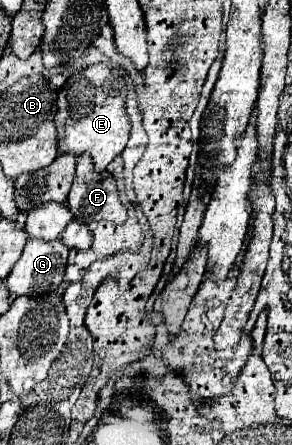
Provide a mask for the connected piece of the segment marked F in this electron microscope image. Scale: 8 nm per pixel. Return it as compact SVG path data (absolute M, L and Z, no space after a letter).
M82 154L78 156L78 164L76 164L76 178L72 184L72 190L68 194L68 206L74 214L74 218L82 224L92 224L92 222L100 222L100 220L112 220L116 224L122 224L128 214L124 204L118 198L118 186L116 180L110 172L102 172L96 174L94 164L90 162L90 154Z

